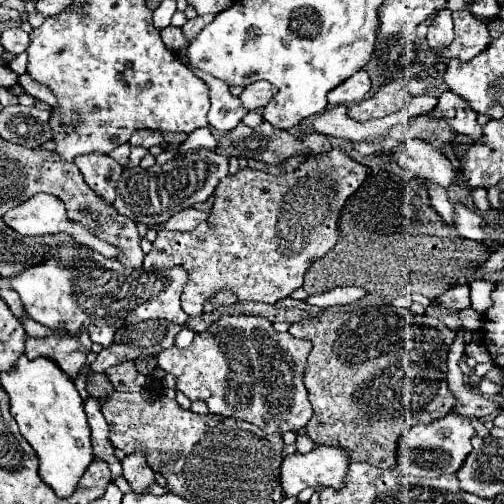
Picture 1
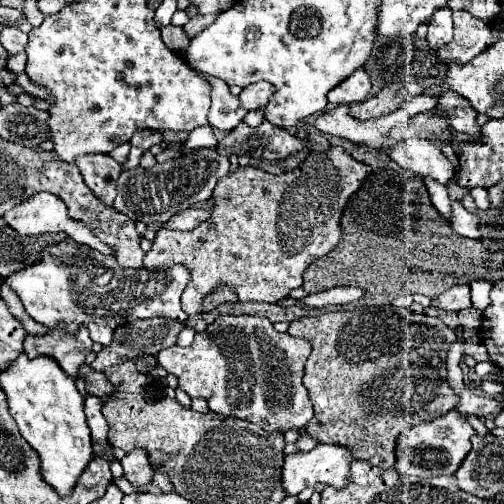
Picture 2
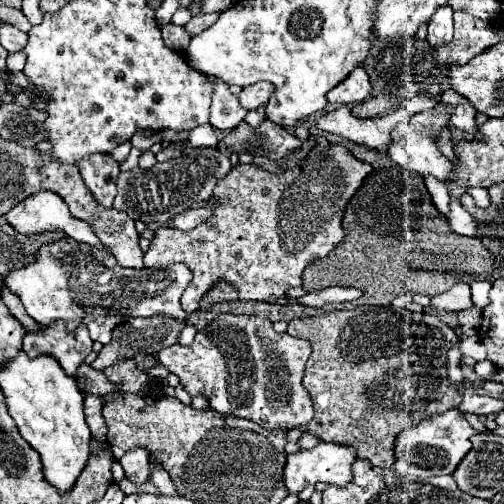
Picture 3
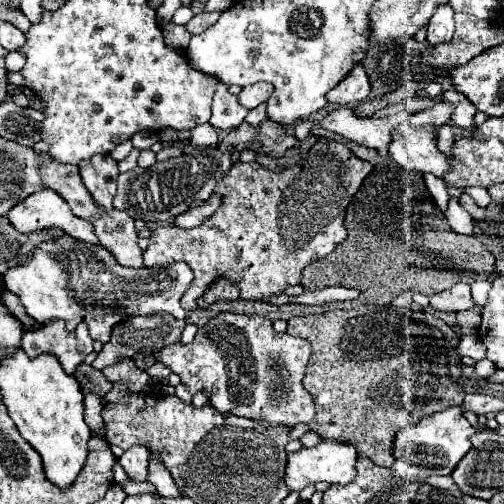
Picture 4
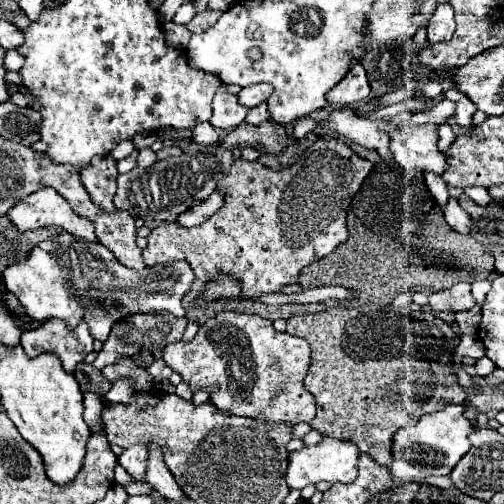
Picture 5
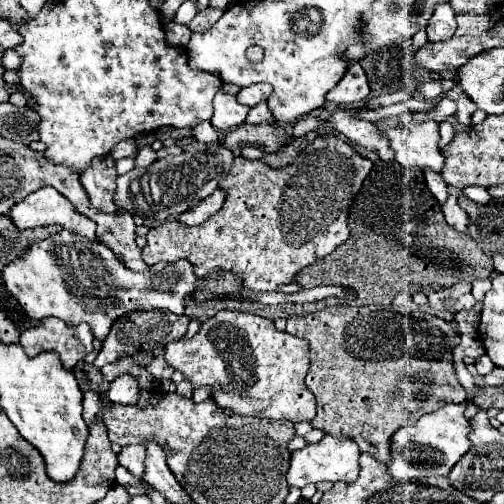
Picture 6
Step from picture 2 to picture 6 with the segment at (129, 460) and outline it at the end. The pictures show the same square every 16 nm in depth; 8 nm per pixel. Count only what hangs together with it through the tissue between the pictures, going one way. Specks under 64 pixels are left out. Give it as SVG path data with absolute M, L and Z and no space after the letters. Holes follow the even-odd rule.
M132 444L122 448L118 462L128 468L130 474L134 474L138 480L144 480L144 458L146 458L146 446L144 444Z

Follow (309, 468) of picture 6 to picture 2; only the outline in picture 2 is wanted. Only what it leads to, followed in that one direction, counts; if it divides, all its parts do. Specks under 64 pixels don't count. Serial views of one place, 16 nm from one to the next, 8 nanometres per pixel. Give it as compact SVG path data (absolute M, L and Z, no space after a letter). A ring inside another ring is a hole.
M318 444L310 452L296 452L284 458L282 484L288 496L300 494L306 486L326 484L342 488L348 478L352 452L334 444Z

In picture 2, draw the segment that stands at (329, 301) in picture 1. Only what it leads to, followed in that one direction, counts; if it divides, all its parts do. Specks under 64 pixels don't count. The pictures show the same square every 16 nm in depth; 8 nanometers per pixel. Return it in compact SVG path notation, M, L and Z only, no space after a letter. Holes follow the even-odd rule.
M330 288L330 290L318 292L318 294L310 294L302 302L306 302L308 306L324 308L330 304L350 304L350 302L362 298L364 294L366 292L362 288Z

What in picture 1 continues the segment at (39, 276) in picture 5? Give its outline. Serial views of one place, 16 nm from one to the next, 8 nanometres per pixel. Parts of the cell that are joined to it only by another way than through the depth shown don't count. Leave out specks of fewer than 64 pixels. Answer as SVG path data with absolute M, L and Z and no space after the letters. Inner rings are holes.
M62 244L52 250L52 256L42 266L24 270L10 278L12 288L20 294L22 304L32 320L48 326L50 330L66 330L76 334L88 330L90 340L108 348L114 344L116 330L126 324L144 320L168 320L186 324L188 314L180 308L180 292L188 280L184 268L172 270L144 270L126 268L118 260L108 260L88 246Z

